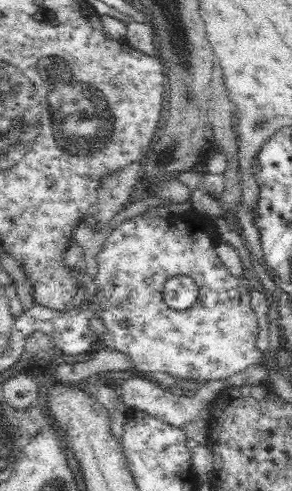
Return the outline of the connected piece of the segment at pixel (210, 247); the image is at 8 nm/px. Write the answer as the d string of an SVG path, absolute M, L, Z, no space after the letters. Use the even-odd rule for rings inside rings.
M195 208L182 214L167 217L148 216L139 213L124 220L103 243L95 259L97 274L96 293L93 297L98 316L106 326L102 335L107 347L125 353L138 374L149 375L162 371L175 379L190 380L197 384L225 380L254 364L261 364L267 353L256 348L258 322L250 306L250 292L239 278L230 274L216 254L216 246L222 239L214 232L216 218L199 213ZM174 276L190 276L199 287L199 296L188 309L170 309L164 301L166 280Z

